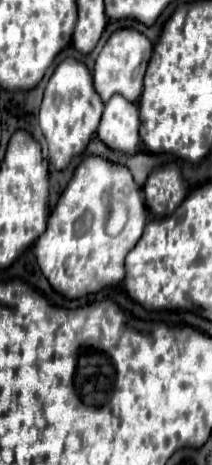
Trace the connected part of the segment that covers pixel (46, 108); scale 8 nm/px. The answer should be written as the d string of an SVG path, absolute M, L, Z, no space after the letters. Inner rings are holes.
M72 58L64 60L54 70L54 74L52 74L48 86L46 86L42 106L40 106L40 128L42 128L42 134L44 134L46 142L48 142L48 160L56 170L64 170L74 156L78 156L78 154L82 154L86 150L90 140L96 136L100 118L102 118L102 100L98 98L98 94L94 90L90 70L78 60L72 60Z

